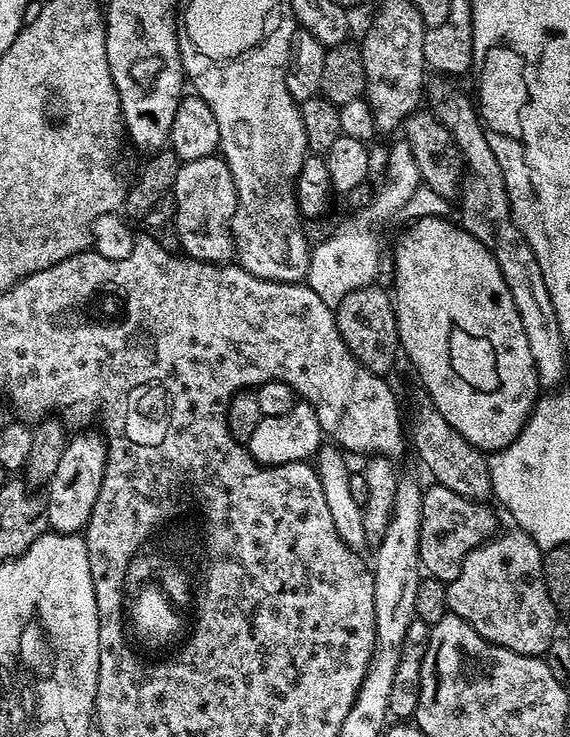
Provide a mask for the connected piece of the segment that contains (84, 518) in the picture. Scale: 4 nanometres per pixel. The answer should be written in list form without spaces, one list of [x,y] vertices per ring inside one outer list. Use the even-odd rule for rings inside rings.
[[[84,430],[81,436],[73,435],[68,441],[66,450],[62,450],[62,458],[58,462],[58,470],[46,485],[46,507],[48,509],[48,526],[53,532],[80,534],[90,522],[90,514],[94,510],[94,502],[98,502],[98,490],[102,490],[104,467],[108,457],[108,445],[103,435],[92,430]]]

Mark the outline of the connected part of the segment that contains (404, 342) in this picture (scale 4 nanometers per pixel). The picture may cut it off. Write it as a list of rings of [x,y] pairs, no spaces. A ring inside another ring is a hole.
[[[420,220],[409,232],[400,236],[400,245],[396,248],[396,325],[400,335],[400,348],[408,355],[410,363],[416,367],[420,375],[419,383],[428,391],[428,397],[438,406],[442,418],[462,434],[475,448],[491,454],[500,451],[510,442],[516,440],[516,435],[524,429],[532,409],[537,407],[538,393],[541,391],[538,374],[534,366],[534,358],[530,358],[530,346],[526,343],[526,330],[522,330],[522,318],[518,318],[518,306],[514,306],[514,298],[510,298],[510,290],[506,286],[506,278],[502,278],[502,270],[498,262],[490,254],[490,250],[482,242],[475,240],[469,232],[464,231],[459,223],[451,224],[448,220]]]

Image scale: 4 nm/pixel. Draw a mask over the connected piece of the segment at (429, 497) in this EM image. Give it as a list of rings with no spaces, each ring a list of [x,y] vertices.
[[[433,483],[424,488],[422,522],[420,523],[420,563],[425,573],[444,582],[460,571],[470,552],[488,543],[497,535],[496,516],[484,502],[473,502],[446,490],[446,486]]]

